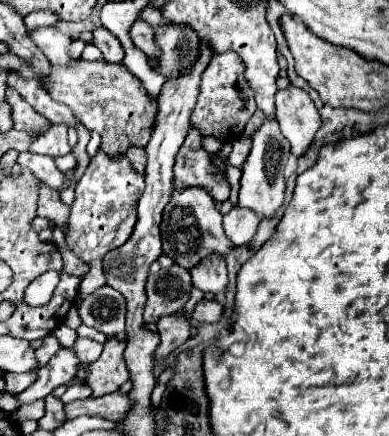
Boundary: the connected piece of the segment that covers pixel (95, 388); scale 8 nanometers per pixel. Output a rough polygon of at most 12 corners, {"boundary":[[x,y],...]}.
{"boundary":[[109,339],[89,365],[91,399],[119,391],[129,379],[125,343]]}

